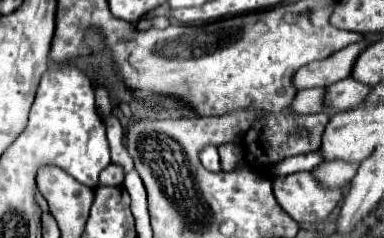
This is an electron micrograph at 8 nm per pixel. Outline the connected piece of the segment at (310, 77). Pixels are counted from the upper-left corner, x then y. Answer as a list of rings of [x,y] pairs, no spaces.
[[[366,41],[364,43],[354,43],[354,45],[344,47],[338,53],[330,55],[328,59],[304,65],[302,69],[298,69],[298,73],[294,73],[294,87],[298,91],[312,89],[312,87],[328,87],[336,81],[342,81],[342,79],[350,77],[354,59],[360,55],[360,51],[366,45],[368,45]]]

